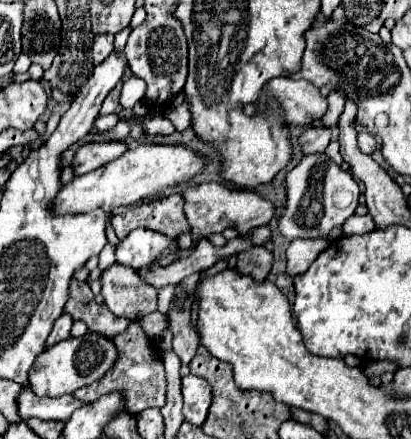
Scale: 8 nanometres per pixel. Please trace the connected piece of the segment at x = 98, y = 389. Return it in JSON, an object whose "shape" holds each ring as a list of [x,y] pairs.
{"shape":[[[134,321],[128,331],[112,337],[112,341],[118,347],[118,361],[114,363],[112,371],[106,373],[100,381],[80,387],[74,397],[76,399],[84,399],[84,403],[96,401],[98,397],[112,393],[112,391],[124,391],[126,395],[130,395],[130,399],[126,399],[128,411],[130,413],[140,413],[140,409],[148,409],[148,407],[162,407],[166,403],[166,375],[164,375],[164,365],[160,359],[154,359],[154,345],[152,341],[146,337],[146,333],[142,331],[142,327]]]}

